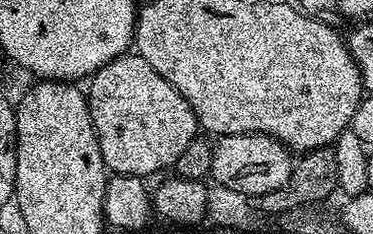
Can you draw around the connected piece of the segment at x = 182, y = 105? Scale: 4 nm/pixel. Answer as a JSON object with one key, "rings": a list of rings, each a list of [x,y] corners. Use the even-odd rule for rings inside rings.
{"rings":[[[130,51],[124,53],[122,57],[117,57],[111,63],[99,67],[99,71],[88,78],[87,85],[89,85],[89,89],[87,88],[89,114],[93,120],[95,135],[99,139],[99,151],[103,155],[103,163],[110,174],[149,179],[152,173],[157,173],[160,169],[167,168],[168,170],[170,167],[173,167],[179,155],[186,150],[187,145],[198,136],[199,126],[197,124],[197,116],[191,111],[187,99],[183,99],[183,95],[179,95],[179,91],[175,91],[175,87],[171,87],[171,83],[167,83],[167,79],[163,79],[163,75],[159,75],[159,71],[155,71],[155,67],[151,67],[151,63],[147,63],[147,59],[138,57],[136,52]]]}

